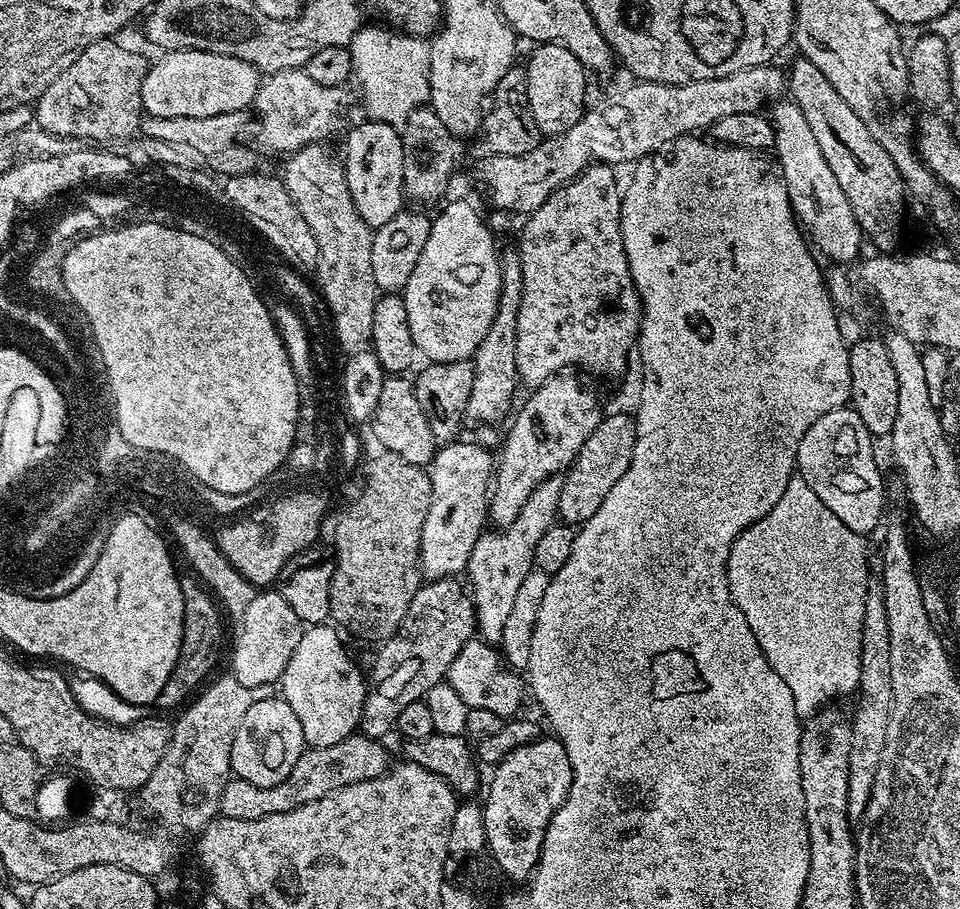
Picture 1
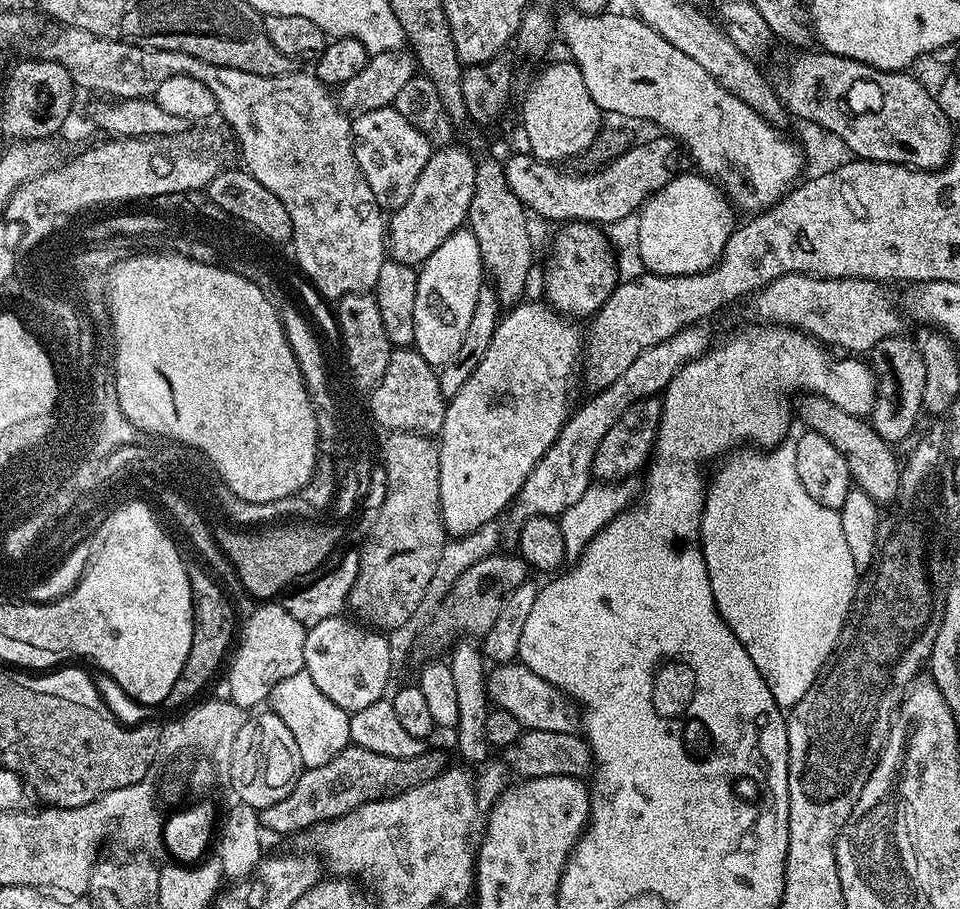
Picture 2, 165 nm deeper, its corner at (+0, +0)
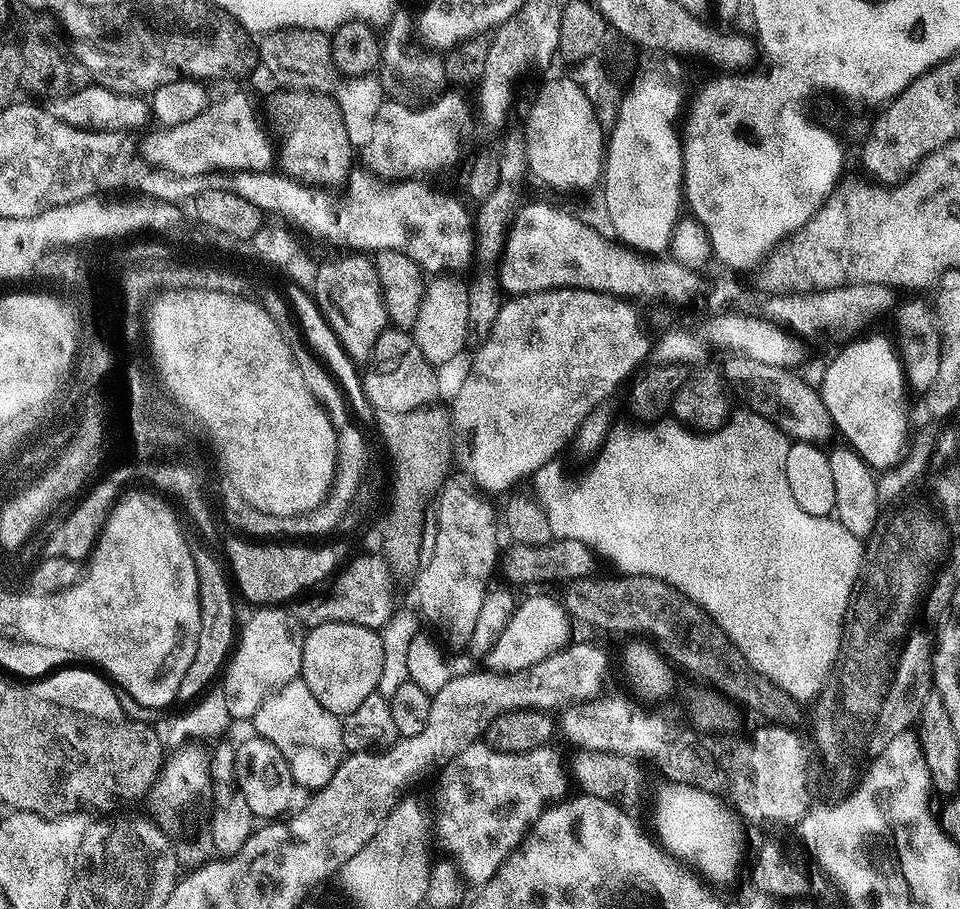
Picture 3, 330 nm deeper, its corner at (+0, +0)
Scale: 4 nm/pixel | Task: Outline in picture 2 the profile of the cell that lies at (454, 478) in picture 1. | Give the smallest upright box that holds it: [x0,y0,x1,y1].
[438,303,582,538]

